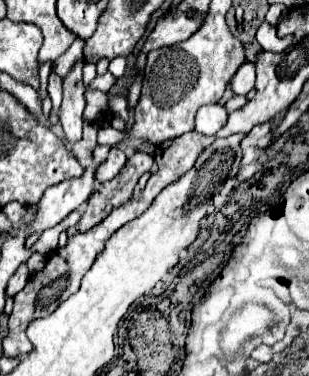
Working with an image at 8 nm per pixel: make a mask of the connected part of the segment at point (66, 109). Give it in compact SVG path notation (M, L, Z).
M77 62L73 70L63 79L63 104L61 104L61 126L67 142L79 142L83 136L83 108L85 108L85 84L81 78L83 62Z

